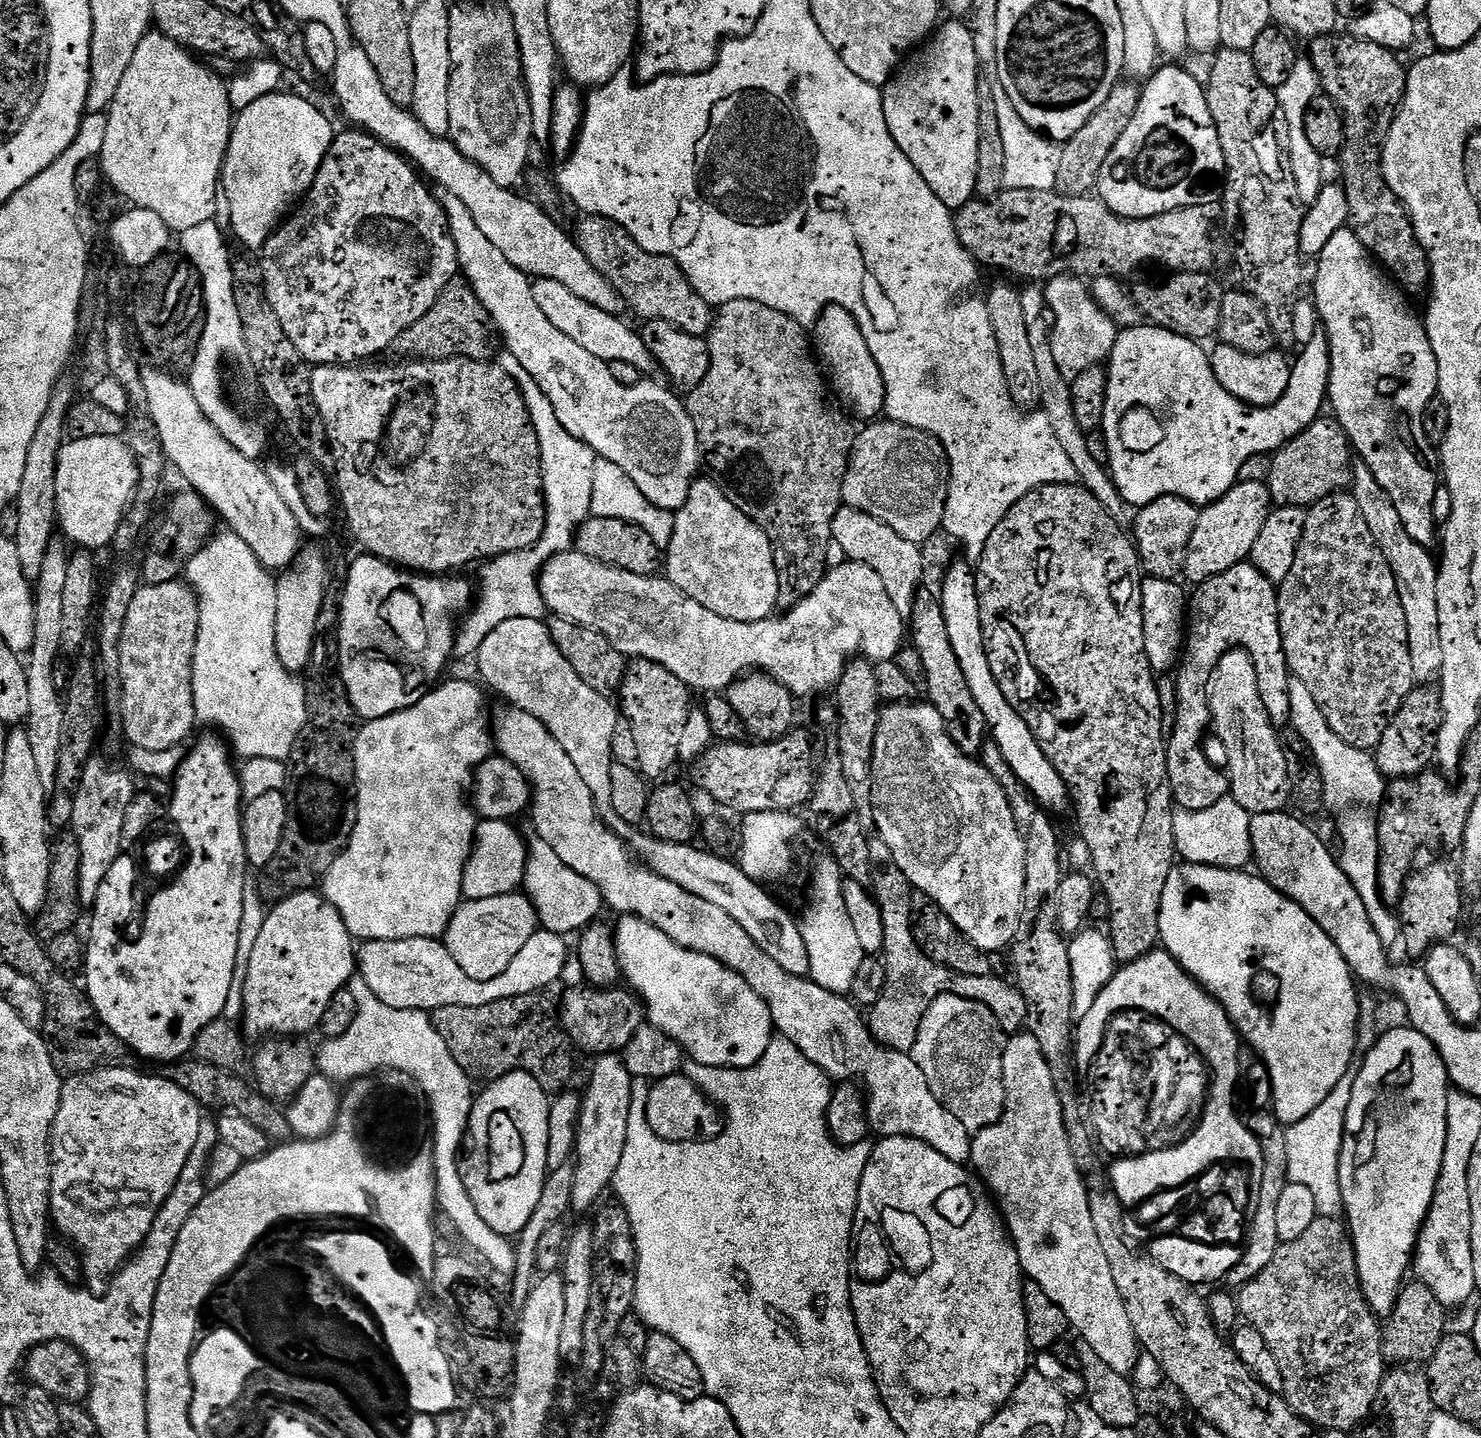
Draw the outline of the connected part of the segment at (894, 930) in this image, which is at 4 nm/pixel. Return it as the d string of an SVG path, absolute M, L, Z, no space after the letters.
M884 880L884 888L880 888L879 896L875 897L880 906L884 930L882 959L886 966L886 986L882 990L882 998L877 1004L872 1005L867 1017L872 1037L885 1048L893 1048L895 1052L911 1053L918 1026L926 1014L928 1005L936 1001L938 994L954 994L982 1002L982 1006L986 1006L992 1011L994 1018L998 1018L1006 1034L1023 1033L1028 1022L1028 1003L1015 983L1008 981L1007 984L1003 975L974 978L952 972L948 968L938 968L920 949L912 933L913 891L913 888L904 888L904 884L888 884L888 880Z

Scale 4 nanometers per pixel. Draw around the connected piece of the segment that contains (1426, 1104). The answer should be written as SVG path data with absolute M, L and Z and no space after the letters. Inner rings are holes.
M1403 1026L1404 1028L1392 1028L1372 1049L1364 1060L1364 1065L1356 1072L1354 1090L1350 1094L1350 1106L1346 1110L1346 1122L1344 1123L1344 1137L1342 1138L1342 1150L1338 1162L1338 1178L1342 1190L1342 1202L1344 1203L1343 1215L1346 1217L1346 1227L1352 1237L1352 1245L1356 1251L1356 1265L1358 1266L1358 1278L1360 1289L1366 1298L1366 1302L1372 1307L1377 1317L1386 1318L1394 1310L1396 1299L1400 1297L1403 1278L1410 1272L1416 1250L1416 1241L1420 1238L1420 1227L1428 1216L1432 1205L1432 1199L1438 1186L1438 1178L1442 1170L1442 1154L1446 1150L1446 1118L1448 1117L1448 1094L1450 1081L1446 1074L1446 1066L1434 1050L1430 1038L1426 1038L1417 1028Z

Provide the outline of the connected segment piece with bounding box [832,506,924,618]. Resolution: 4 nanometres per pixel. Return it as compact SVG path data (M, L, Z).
M842 506L834 514L832 523L832 543L845 552L847 559L853 564L865 564L882 578L882 586L886 586L886 594L890 594L890 602L898 614L911 617L914 610L914 598L922 587L920 579L924 576L924 556L921 545L906 542L902 534L894 534L886 522L874 518L857 508Z

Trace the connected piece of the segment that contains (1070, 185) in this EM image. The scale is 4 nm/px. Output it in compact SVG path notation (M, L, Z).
M1135 83L1116 84L1110 98L1106 98L1106 102L1094 114L1094 118L1090 118L1090 122L1086 122L1086 126L1082 126L1082 130L1078 130L1078 134L1074 134L1074 138L1067 140L1061 147L1056 188L1064 195L1087 196L1099 185L1100 171L1106 158L1110 158L1110 150L1118 146L1118 138L1122 138L1126 126L1130 126L1130 118L1134 118L1134 110L1138 110L1140 93L1141 89Z

